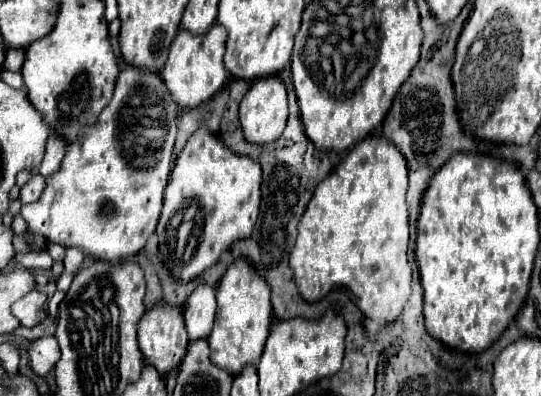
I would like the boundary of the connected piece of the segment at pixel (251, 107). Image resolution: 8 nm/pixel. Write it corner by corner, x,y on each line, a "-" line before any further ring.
278,75
256,79
240,103
240,125
242,125
244,137
248,137
248,141
260,143
260,145
272,143
282,135
282,131
286,127
286,119
288,119
288,103
286,103
284,81

